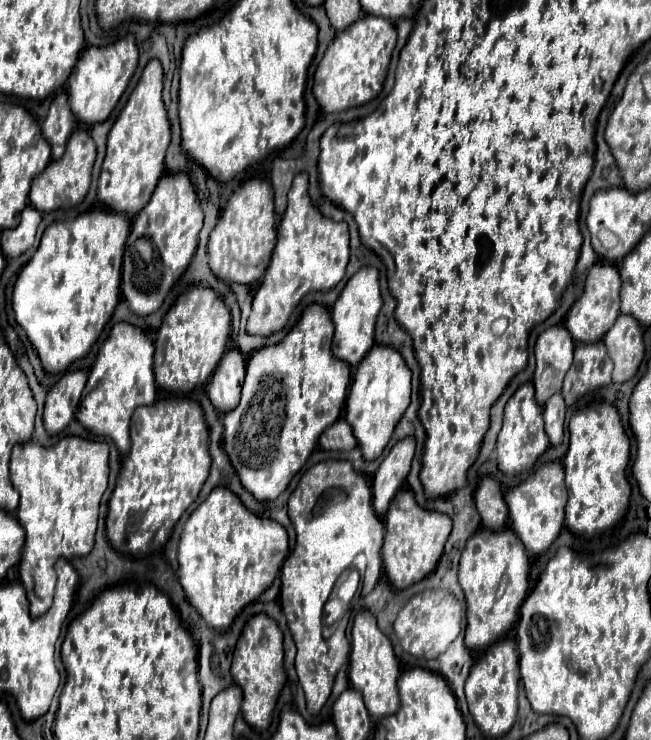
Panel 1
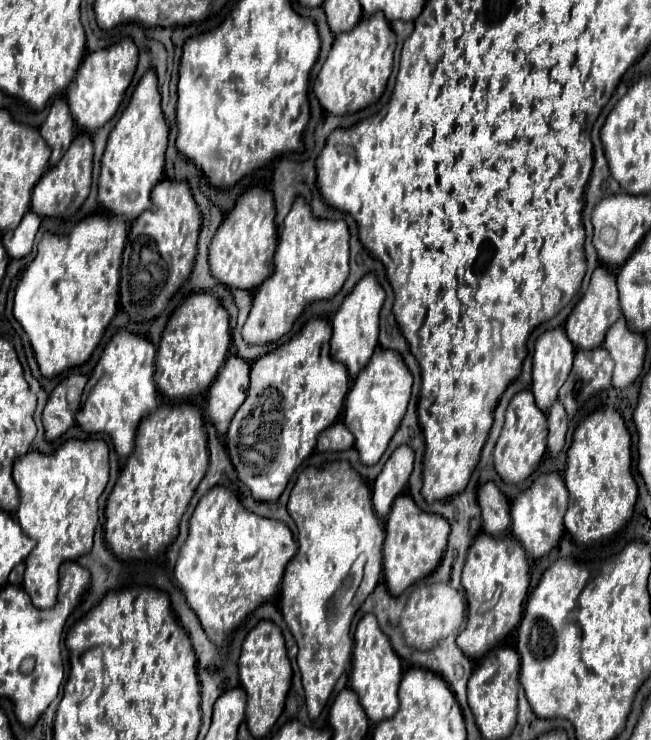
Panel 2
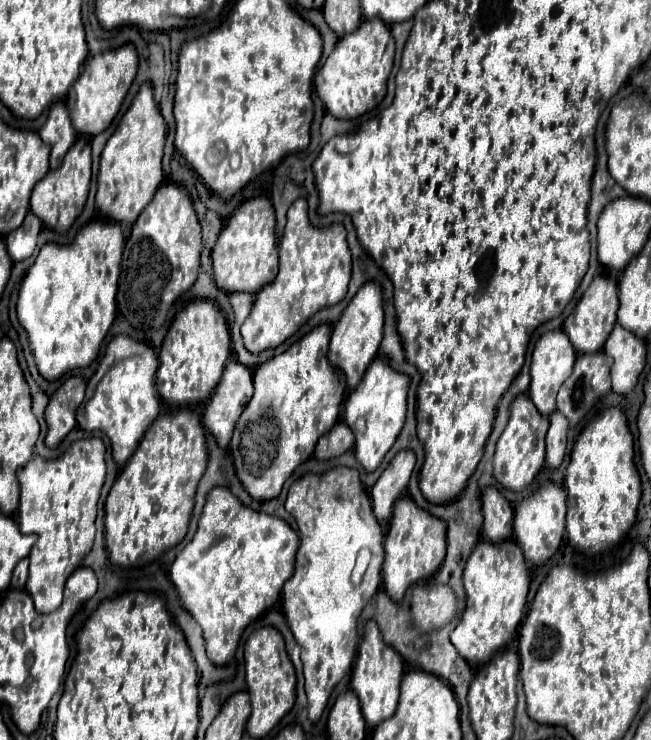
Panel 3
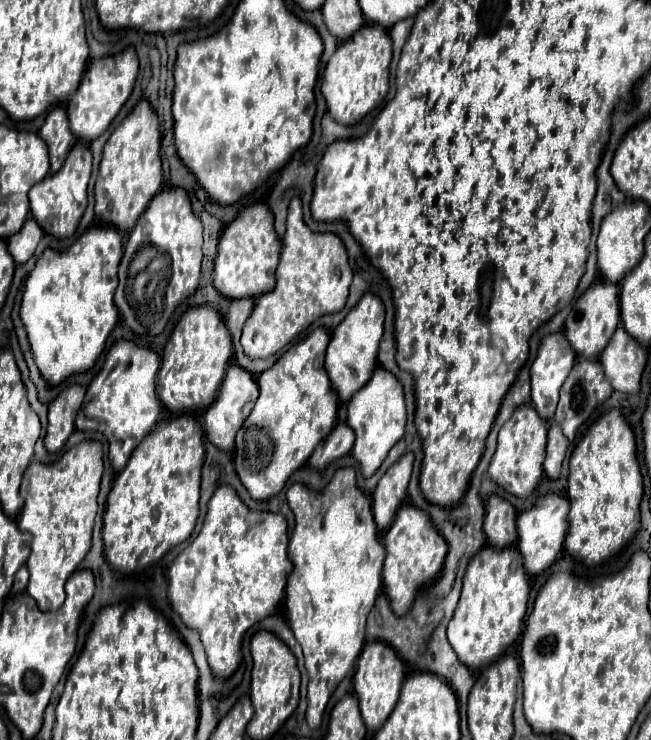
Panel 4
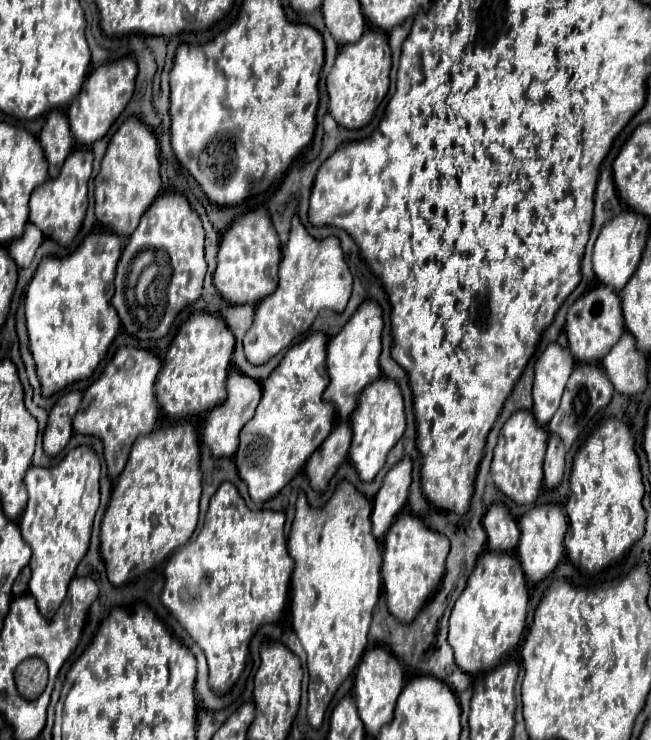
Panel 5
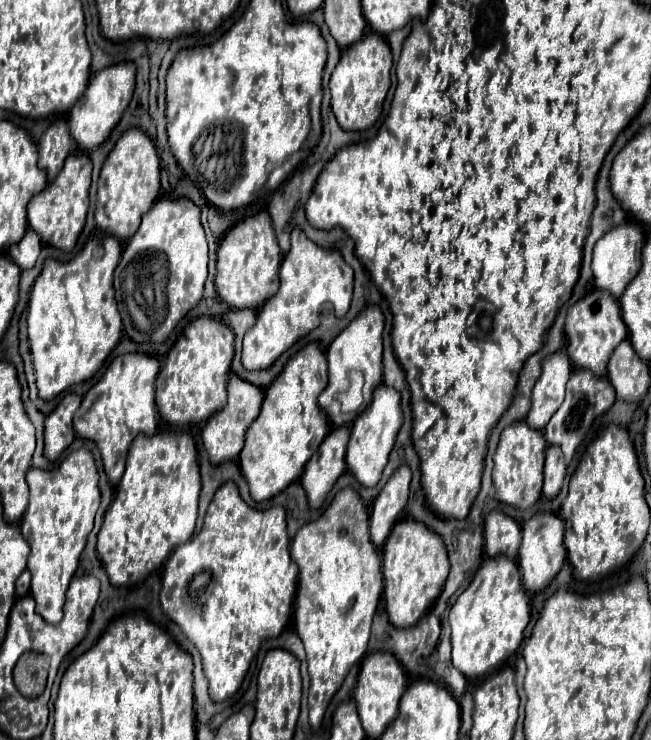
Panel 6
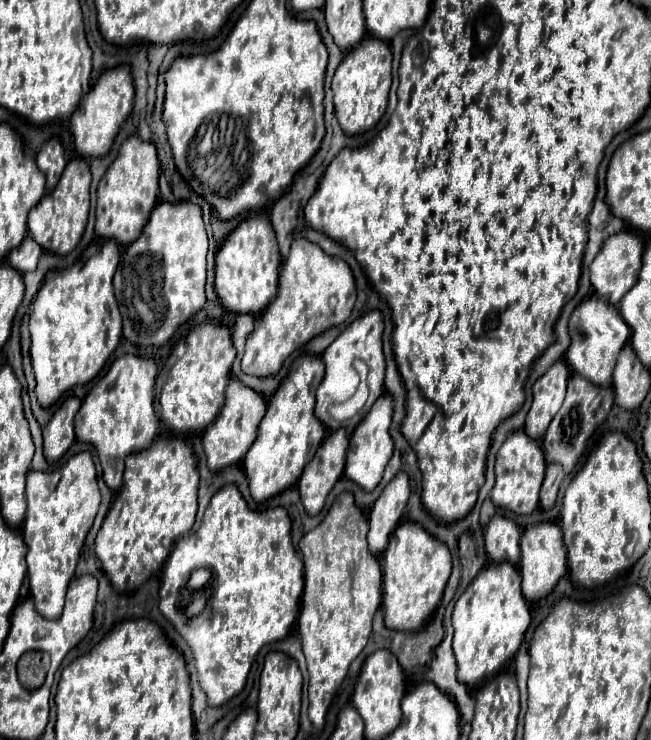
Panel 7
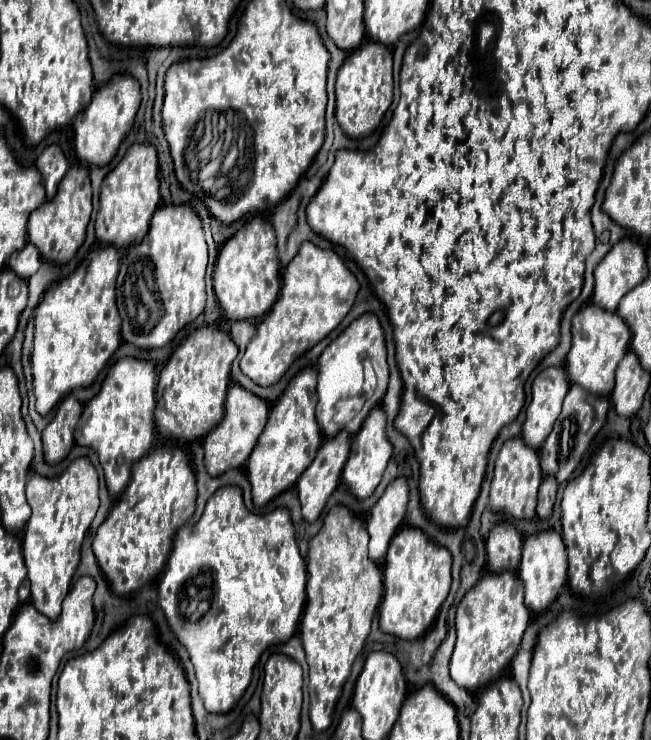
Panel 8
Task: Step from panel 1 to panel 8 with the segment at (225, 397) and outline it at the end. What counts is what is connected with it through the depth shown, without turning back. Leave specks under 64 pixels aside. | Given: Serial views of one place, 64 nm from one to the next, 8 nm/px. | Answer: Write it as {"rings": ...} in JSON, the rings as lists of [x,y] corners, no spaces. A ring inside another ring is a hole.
{"rings":[[[232,384],[228,388],[226,396],[226,416],[224,420],[204,438],[204,464],[210,476],[220,476],[230,468],[240,468],[248,460],[250,452],[254,450],[264,426],[268,420],[268,404],[254,396],[252,392],[244,390],[238,384]]]}

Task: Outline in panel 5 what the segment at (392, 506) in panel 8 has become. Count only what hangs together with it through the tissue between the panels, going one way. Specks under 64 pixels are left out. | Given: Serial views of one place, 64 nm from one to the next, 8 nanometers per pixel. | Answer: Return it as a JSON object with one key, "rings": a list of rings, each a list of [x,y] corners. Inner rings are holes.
{"rings":[[[402,458],[384,478],[382,488],[374,496],[374,510],[372,510],[372,534],[382,540],[400,514],[408,500],[408,488],[412,480],[412,462],[410,458]]]}

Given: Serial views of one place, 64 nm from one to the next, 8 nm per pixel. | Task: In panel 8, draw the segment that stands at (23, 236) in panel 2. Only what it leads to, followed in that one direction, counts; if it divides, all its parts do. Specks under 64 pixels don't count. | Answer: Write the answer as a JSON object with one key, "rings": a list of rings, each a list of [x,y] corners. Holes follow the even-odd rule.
{"rings":[[[30,242],[20,252],[16,252],[16,256],[12,256],[12,260],[8,260],[10,270],[20,274],[20,278],[30,278],[30,274],[34,274],[40,268],[40,264],[42,264],[40,252]]]}

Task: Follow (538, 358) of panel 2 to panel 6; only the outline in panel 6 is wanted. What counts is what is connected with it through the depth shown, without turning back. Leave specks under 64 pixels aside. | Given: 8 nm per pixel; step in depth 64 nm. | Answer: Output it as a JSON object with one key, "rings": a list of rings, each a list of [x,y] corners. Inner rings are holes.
{"rings":[[[564,348],[554,352],[544,360],[542,376],[532,388],[532,408],[526,416],[528,426],[534,430],[544,430],[548,420],[560,408],[564,400],[564,386],[568,376],[572,374],[572,364],[568,364],[568,356],[564,356]]]}

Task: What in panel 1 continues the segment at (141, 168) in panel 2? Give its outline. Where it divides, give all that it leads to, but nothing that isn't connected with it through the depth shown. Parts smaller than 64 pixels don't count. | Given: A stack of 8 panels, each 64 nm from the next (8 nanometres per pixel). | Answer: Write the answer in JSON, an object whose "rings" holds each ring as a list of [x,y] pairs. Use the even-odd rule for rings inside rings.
{"rings":[[[150,60],[108,134],[106,158],[98,180],[98,198],[114,212],[136,216],[148,204],[158,178],[164,174],[168,144],[170,122],[162,102],[162,66],[158,60]]]}

